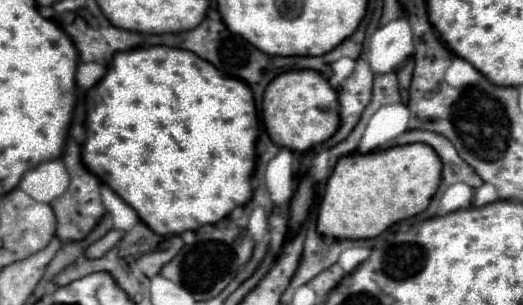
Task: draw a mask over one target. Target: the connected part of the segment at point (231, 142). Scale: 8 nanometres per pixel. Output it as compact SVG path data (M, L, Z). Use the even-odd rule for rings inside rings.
M151 46L151 48L135 48L127 52L117 52L105 78L89 90L87 96L89 114L87 114L87 140L83 146L83 162L85 166L101 178L101 182L109 184L129 206L135 208L139 218L157 234L183 234L185 230L197 230L205 224L215 224L227 218L237 206L245 206L251 196L251 174L255 168L255 140L257 140L257 110L253 102L251 88L237 78L225 76L211 62L201 60L197 54L181 48L169 46Z

